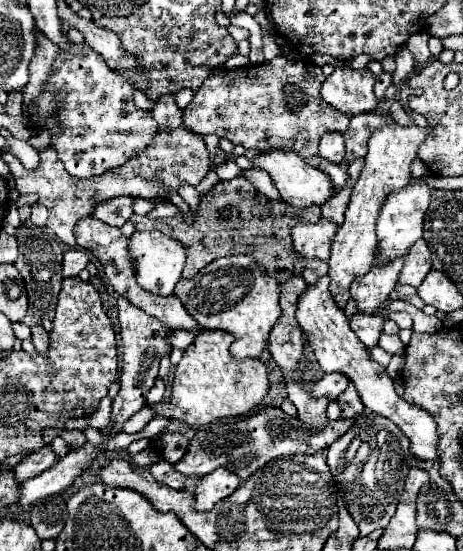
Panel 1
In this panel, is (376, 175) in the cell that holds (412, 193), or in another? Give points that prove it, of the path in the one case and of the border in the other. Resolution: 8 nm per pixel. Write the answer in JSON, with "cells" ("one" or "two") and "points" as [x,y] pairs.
{"cells":"two","points":[[376,261],[376,223],[381,213],[381,208],[391,194],[405,188],[412,178]]}

